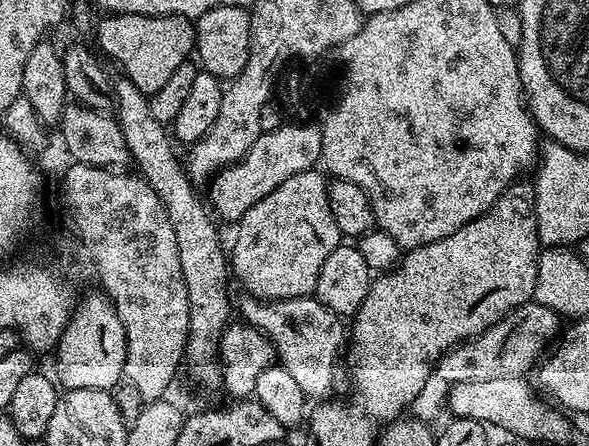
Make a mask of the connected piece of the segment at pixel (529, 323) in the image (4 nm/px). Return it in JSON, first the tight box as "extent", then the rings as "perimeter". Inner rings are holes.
{"extent":[436,302,559,386],"perimeter":[[[537,302],[522,304],[479,336],[463,340],[450,352],[444,353],[436,365],[437,379],[439,376],[444,382],[443,385],[449,386],[460,382],[488,382],[492,378],[525,377],[526,371],[530,367],[531,371],[559,339],[558,323],[558,313],[548,306]]]}

